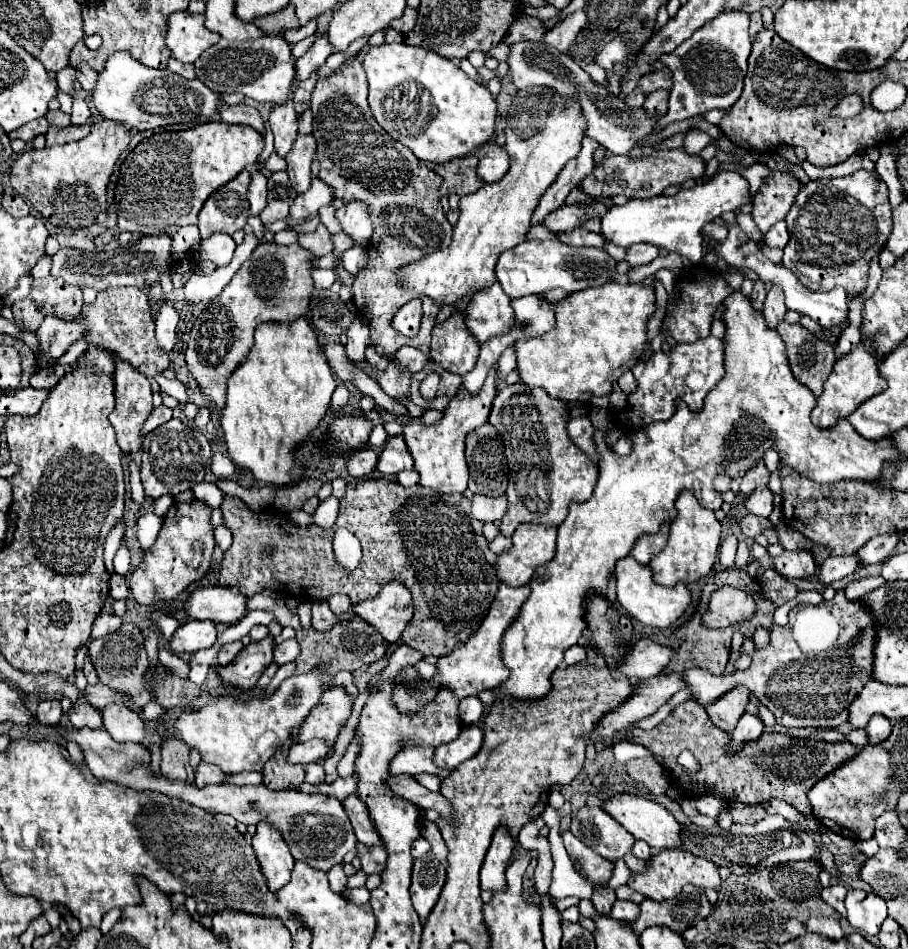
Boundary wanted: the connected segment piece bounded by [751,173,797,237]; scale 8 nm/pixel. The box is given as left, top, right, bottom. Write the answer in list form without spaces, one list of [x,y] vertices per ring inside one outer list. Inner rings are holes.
[[[773,173],[773,179],[761,187],[761,195],[753,199],[753,221],[765,233],[789,213],[797,195],[797,179],[789,173]]]

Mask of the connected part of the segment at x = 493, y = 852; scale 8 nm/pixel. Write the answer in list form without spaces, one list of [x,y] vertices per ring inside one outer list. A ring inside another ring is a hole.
[[[499,827],[483,859],[483,867],[481,867],[481,889],[483,891],[505,891],[507,889],[505,869],[509,865],[513,847],[515,847],[515,841],[507,833],[507,829]]]

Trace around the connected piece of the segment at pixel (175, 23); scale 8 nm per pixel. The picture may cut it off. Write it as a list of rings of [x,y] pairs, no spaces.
[[[179,11],[169,17],[169,31],[165,43],[173,51],[173,57],[181,63],[195,63],[201,53],[215,45],[219,39],[221,35],[211,33],[205,27],[205,15]]]

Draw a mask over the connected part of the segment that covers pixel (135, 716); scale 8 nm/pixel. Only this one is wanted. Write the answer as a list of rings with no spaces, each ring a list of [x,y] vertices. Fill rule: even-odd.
[[[111,703],[101,709],[103,725],[115,741],[141,743],[145,739],[145,723],[139,713],[131,711],[123,703]]]

